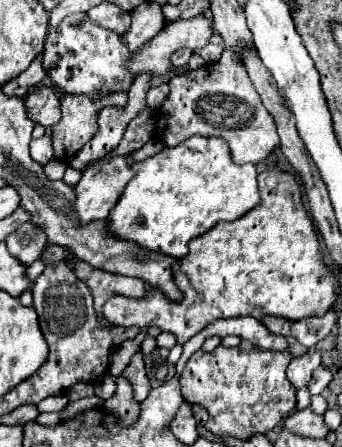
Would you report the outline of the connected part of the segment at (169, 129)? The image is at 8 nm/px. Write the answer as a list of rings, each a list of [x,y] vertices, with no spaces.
[[[224,50],[218,62],[174,76],[168,86],[170,94],[156,110],[156,136],[166,146],[176,146],[194,134],[220,136],[230,146],[232,162],[258,164],[280,144],[272,116],[232,52]]]

